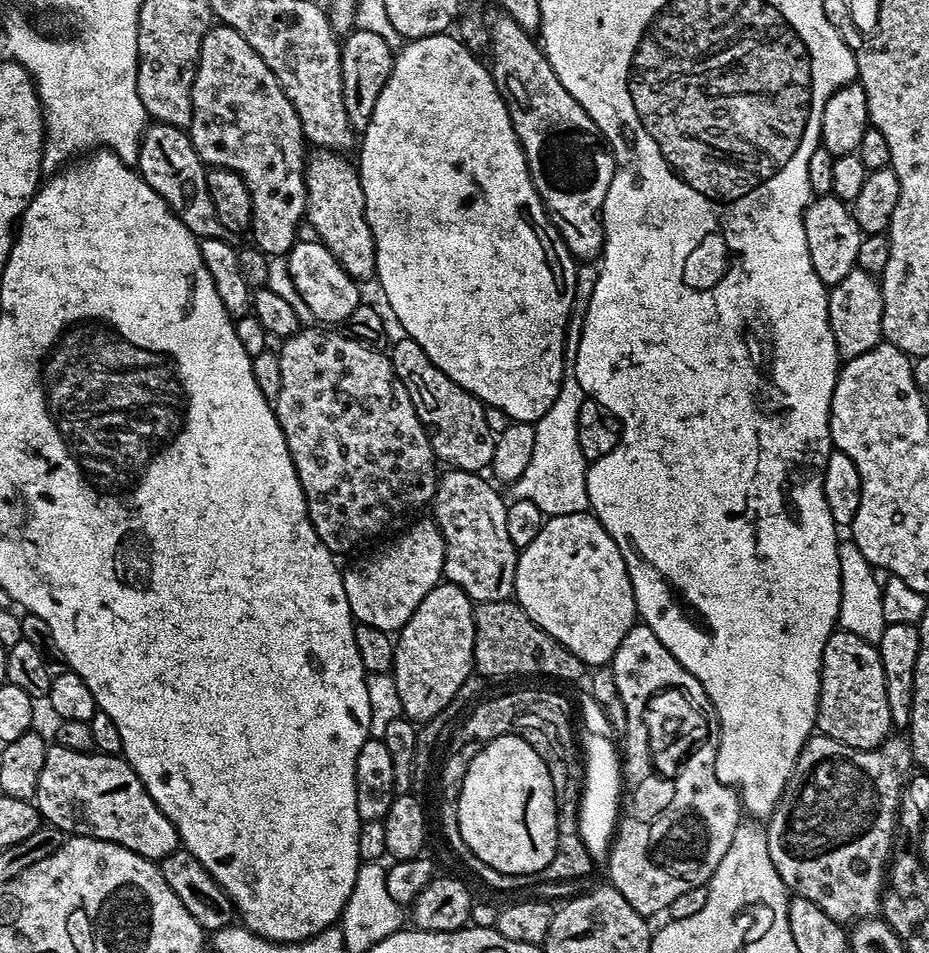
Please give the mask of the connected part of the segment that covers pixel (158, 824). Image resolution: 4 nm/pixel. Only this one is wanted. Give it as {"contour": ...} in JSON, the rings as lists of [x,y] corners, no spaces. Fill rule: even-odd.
{"contour":[[[80,750],[80,760],[88,760],[88,776],[80,776],[80,764],[68,760],[68,834],[114,842],[132,852],[132,832],[136,832],[140,840],[148,840],[144,848],[152,848],[152,852],[140,856],[153,862],[162,861],[177,851],[176,827],[158,810],[150,794],[145,794],[144,800],[132,796],[132,775],[136,771],[127,760],[95,750]],[[124,772],[128,772],[128,776],[124,776]],[[84,780],[88,780],[88,784],[84,784]]]}

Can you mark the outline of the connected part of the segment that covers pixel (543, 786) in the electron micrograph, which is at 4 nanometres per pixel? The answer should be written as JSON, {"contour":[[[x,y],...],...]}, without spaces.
{"contour":[[[505,735],[493,738],[483,745],[483,754],[479,754],[469,764],[466,770],[465,780],[461,784],[458,804],[458,826],[461,830],[462,845],[467,851],[473,852],[482,860],[486,866],[492,866],[494,870],[508,875],[524,875],[535,877],[546,866],[550,866],[550,858],[556,853],[556,839],[552,837],[552,791],[548,789],[548,775],[553,771],[542,762],[540,749],[536,747],[531,739],[518,735]]]}

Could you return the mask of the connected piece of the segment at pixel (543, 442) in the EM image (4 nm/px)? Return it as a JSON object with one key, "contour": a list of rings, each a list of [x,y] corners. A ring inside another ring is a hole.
{"contour":[[[568,346],[564,350],[564,377],[560,383],[558,390],[558,398],[554,398],[554,402],[550,406],[550,410],[546,410],[546,414],[542,414],[540,420],[535,421],[536,429],[534,430],[534,454],[530,454],[530,466],[526,466],[526,470],[522,470],[522,474],[511,485],[512,496],[518,500],[529,500],[534,502],[534,506],[538,506],[538,510],[543,512],[545,517],[565,516],[572,518],[575,513],[572,508],[579,508],[580,504],[590,504],[588,498],[588,464],[580,468],[580,457],[582,454],[582,446],[578,446],[578,410],[582,410],[582,402],[586,399],[582,390],[582,382],[578,382],[576,377],[576,349]]]}

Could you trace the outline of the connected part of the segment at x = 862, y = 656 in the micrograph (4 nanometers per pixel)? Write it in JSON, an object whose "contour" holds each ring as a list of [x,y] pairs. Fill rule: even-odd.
{"contour":[[[843,630],[832,632],[826,642],[826,650],[820,659],[818,671],[820,701],[814,717],[816,728],[823,735],[854,748],[876,748],[889,738],[894,725],[886,698],[886,674],[882,670],[882,658],[877,645],[858,638],[858,634],[850,634]]]}

